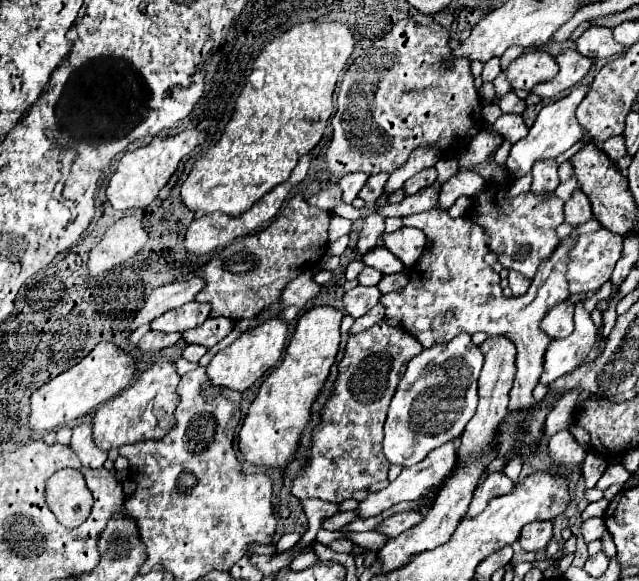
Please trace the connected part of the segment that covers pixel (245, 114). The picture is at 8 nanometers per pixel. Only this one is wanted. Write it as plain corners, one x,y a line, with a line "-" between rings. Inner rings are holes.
298,23
272,43
264,47
253,63
252,73
242,89
234,115
224,129
220,141
210,147
192,167
188,179
182,183
182,201
194,213
214,213
220,211
230,217
248,211
256,201
260,201
276,185
284,183
298,159
312,151
322,139
322,131
332,115
332,93
340,71
350,59
354,49
354,37
344,23

